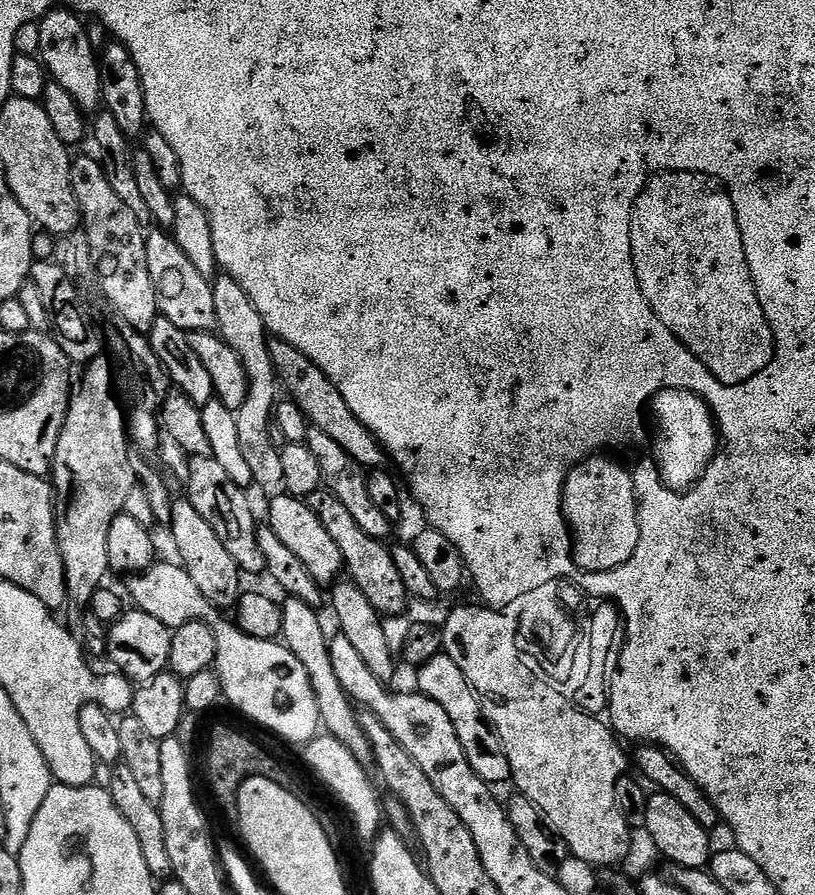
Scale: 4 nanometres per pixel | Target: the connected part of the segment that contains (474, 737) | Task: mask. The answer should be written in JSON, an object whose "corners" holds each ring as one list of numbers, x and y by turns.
{"corners":[[441,654,430,658,430,662,419,665,417,672,420,673,416,676,415,687,423,695,438,702,438,706,442,706,446,714,450,714,450,722,454,722,454,730,458,730,458,742,462,742,462,750,466,750,466,762,474,766,474,774,478,774,478,778,485,780,489,786,504,783,507,785,512,778,510,762,504,749,500,747,500,739,493,732,491,724,483,717,480,699,470,686,470,682,466,682,466,674,458,670,458,662,454,662,454,658,447,654]]}

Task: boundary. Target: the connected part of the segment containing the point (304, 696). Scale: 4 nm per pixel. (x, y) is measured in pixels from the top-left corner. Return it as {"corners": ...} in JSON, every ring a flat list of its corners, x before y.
{"corners":[[153,563,148,571,137,573,129,580,130,594,139,611,158,618,173,630,192,620,202,621,213,630,218,653,232,652,232,660,217,659,214,671,220,678,223,699,229,700,242,715,257,720,262,727,277,732,284,740,293,740,297,746,307,744,318,735,322,725,310,678,302,662,294,658,283,642,246,635,229,617,225,617,227,615,223,609,210,603,179,563]]}

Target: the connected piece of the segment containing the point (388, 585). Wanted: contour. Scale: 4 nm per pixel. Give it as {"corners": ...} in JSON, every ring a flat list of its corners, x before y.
{"corners":[[327,490,311,492,306,497,306,503,314,510,314,514,320,516,322,526,330,533,330,538,334,538,338,550,342,550,344,567,352,583,356,584,358,590,370,600,374,610,380,613,384,618,389,616,400,616,408,608,410,595,406,586,403,585,401,574,398,574,398,568,392,557,392,548,383,540,370,538,358,522,354,522,354,517,338,502,334,493]]}

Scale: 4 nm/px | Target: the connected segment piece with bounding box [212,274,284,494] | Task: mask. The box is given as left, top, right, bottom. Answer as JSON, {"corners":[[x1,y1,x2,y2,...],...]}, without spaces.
{"corners":[[227,274,217,275,212,281,214,290,214,314,216,315,215,331,242,358,242,366,246,366,246,378,248,379,248,393,246,402,236,411,238,422,238,442,242,446,242,454,246,463,250,466,255,487,265,488,268,494,276,494,281,491,284,479,282,478,282,458,280,448,270,438,270,426,274,422,274,413,278,403,278,381,276,367,270,358,268,342,270,333,262,322,262,314,250,302,250,294,234,282,234,278]]}

